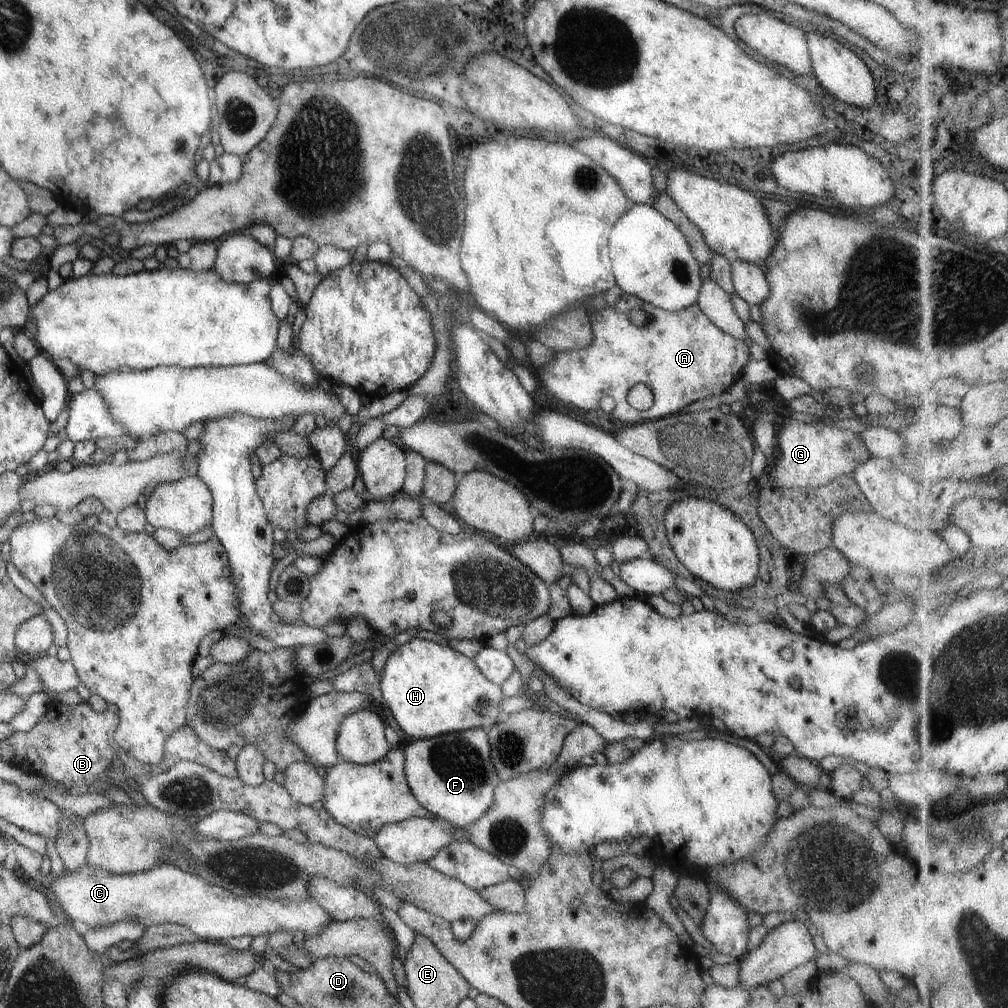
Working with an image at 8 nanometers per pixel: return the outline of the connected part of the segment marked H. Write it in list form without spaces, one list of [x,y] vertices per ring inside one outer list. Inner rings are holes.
[[[412,638],[408,642],[391,647],[379,678],[379,690],[383,704],[389,708],[392,719],[399,725],[408,740],[428,739],[448,732],[472,728],[487,730],[502,717],[498,704],[506,697],[501,686],[489,682],[477,668],[474,660],[465,657],[447,645],[438,645],[425,639]]]

